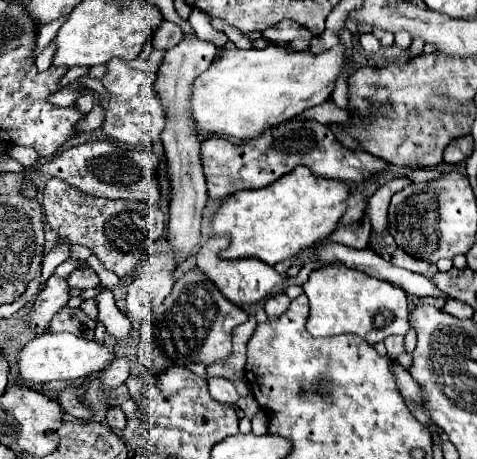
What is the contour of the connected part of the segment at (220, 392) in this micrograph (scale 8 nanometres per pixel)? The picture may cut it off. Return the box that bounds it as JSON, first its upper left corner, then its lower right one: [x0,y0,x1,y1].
[208,378,240,404]

